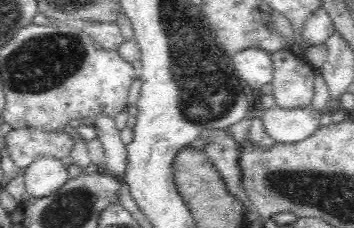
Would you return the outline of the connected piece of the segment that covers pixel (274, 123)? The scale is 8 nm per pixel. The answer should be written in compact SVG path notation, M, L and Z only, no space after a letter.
M311 106L308 108L294 108L285 110L272 107L268 110L261 110L264 129L268 136L278 144L297 143L316 132L320 124L323 112L316 111Z

